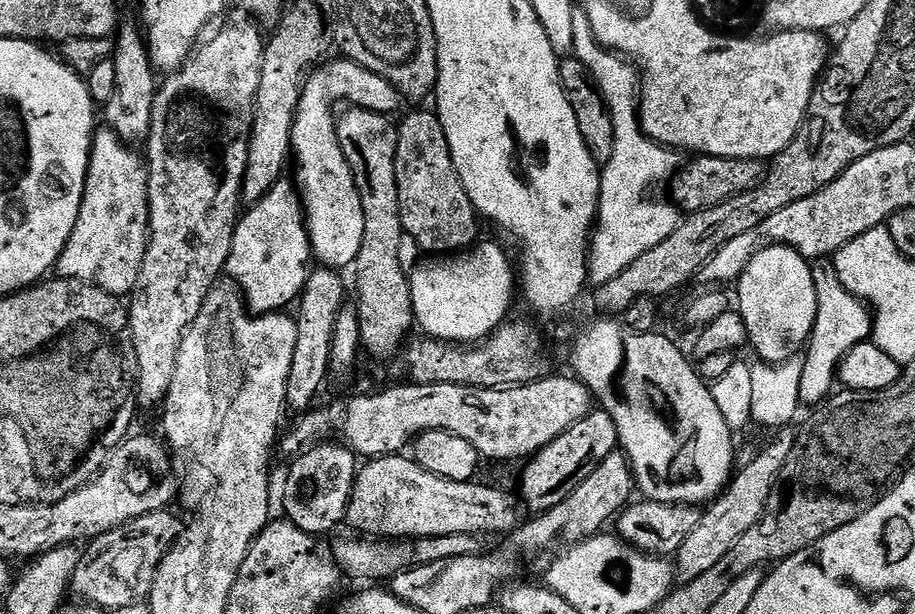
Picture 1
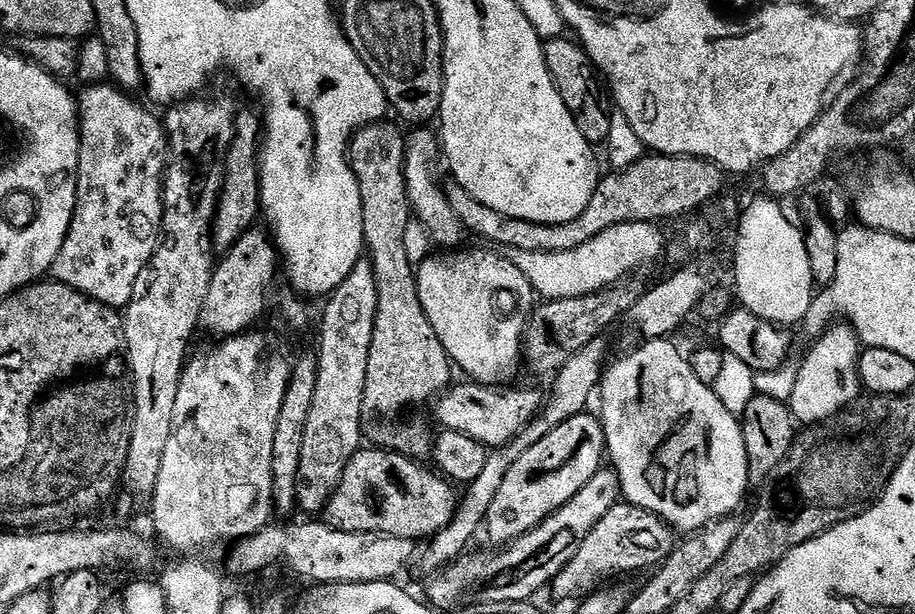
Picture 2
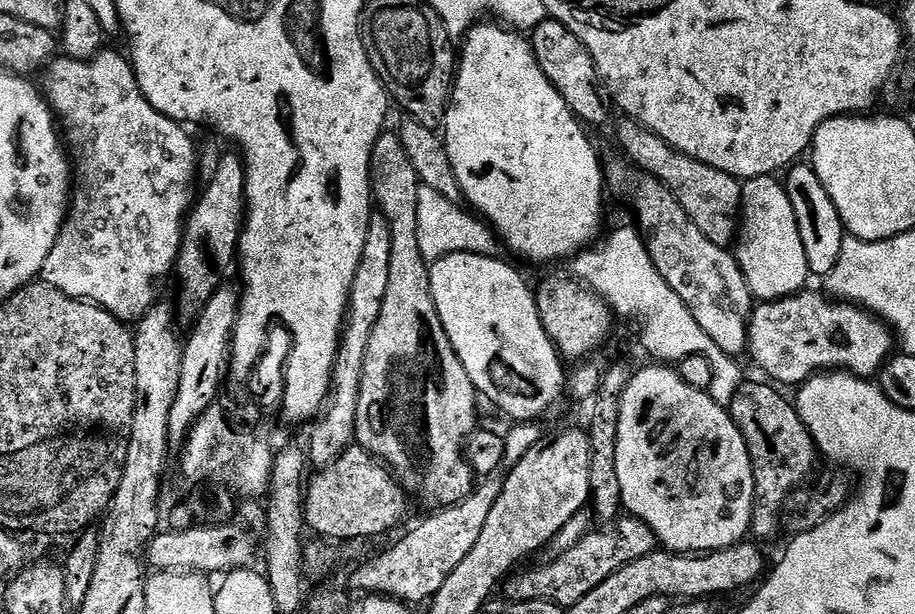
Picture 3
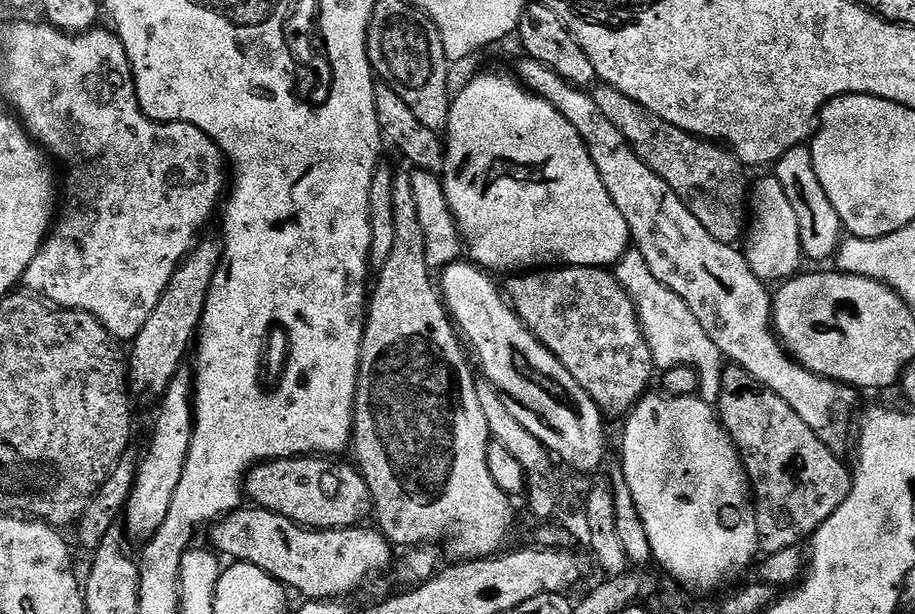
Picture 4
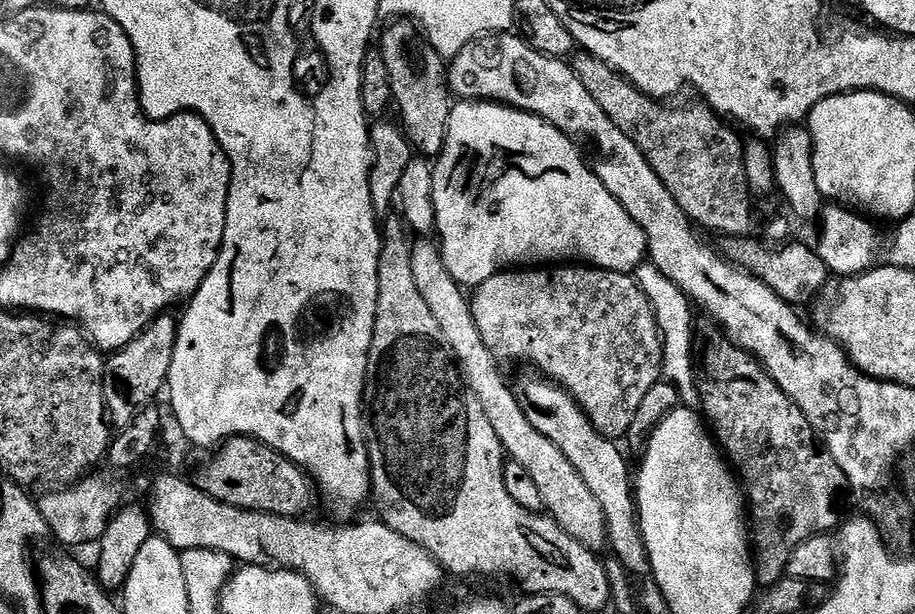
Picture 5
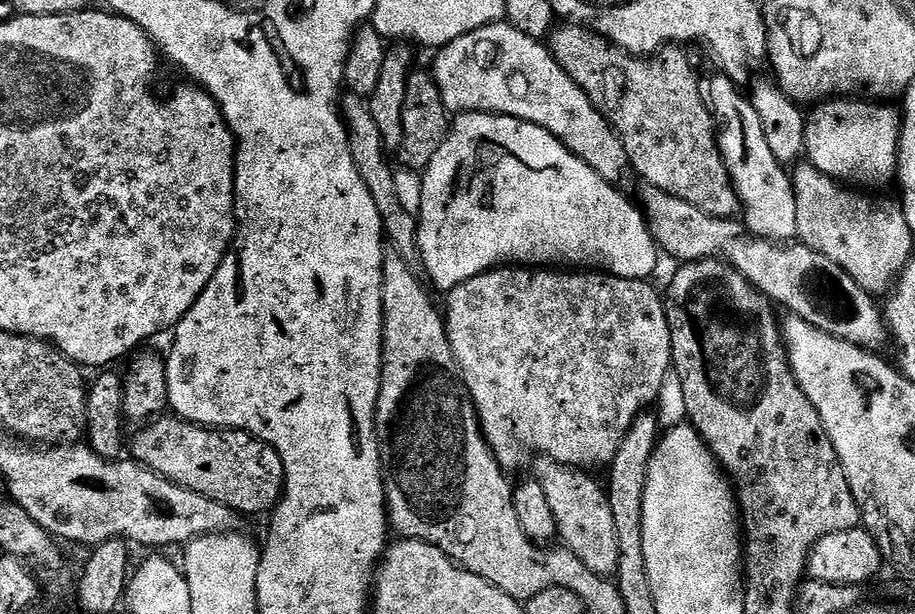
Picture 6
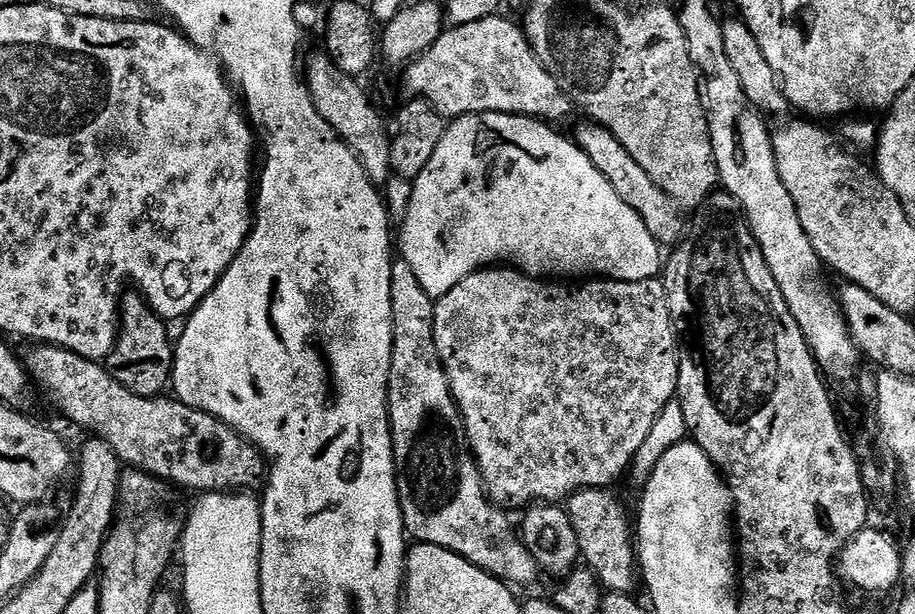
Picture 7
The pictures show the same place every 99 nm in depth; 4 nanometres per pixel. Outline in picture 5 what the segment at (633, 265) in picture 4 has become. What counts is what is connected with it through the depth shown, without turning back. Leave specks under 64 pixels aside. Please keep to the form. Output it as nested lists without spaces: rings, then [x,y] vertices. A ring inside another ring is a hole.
[[[645,262],[636,269],[634,273],[640,288],[648,296],[650,306],[656,315],[660,339],[664,341],[664,371],[663,379],[673,384],[680,395],[681,405],[685,408],[695,409],[700,402],[700,385],[698,383],[698,372],[694,367],[694,356],[692,360],[692,312],[693,305],[690,303],[684,291],[662,270],[658,270],[651,262]]]

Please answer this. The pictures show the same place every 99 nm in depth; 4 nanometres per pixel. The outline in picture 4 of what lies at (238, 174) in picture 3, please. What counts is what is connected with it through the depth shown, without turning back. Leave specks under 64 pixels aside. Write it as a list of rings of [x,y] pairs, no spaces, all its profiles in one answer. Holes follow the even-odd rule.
[[[219,239],[203,240],[193,244],[192,249],[188,251],[188,255],[176,268],[174,278],[170,278],[170,286],[166,286],[162,298],[158,298],[154,314],[146,318],[146,326],[142,326],[136,339],[131,341],[127,361],[128,382],[133,397],[163,396],[166,386],[170,386],[174,374],[185,363],[184,355],[187,352],[189,355],[193,347],[194,337],[200,331],[200,323],[206,310],[206,298],[210,294],[214,274],[224,257]]]

